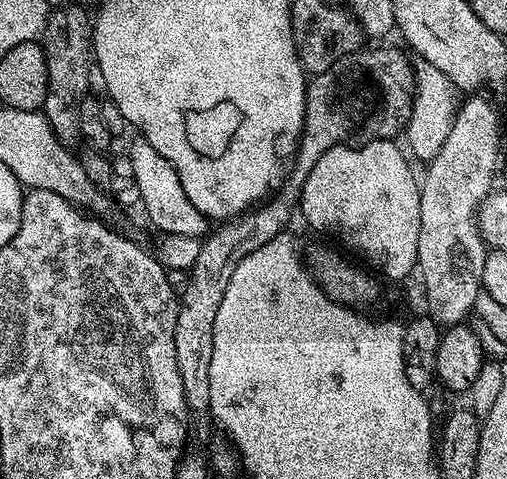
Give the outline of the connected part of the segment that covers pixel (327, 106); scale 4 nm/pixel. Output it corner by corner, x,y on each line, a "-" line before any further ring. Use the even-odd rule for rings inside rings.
375,47
372,51
367,51
368,49
360,49
349,53
345,57
341,57
339,63
334,63
329,69
325,69
325,73
314,76
308,82
307,85
307,104
305,105
305,121
303,122
303,135
299,139
299,146
296,147
293,156
293,162
289,167
289,174
286,176
285,182
278,188
277,193
270,196
269,202
266,205
256,206
254,209
230,220
224,222
222,225
210,232
203,239
203,244
201,245
201,253
197,253
197,259
192,265
189,274
186,276
187,288
181,291
181,298
179,299
179,312
177,313
177,325
175,326
175,332
173,333
173,345
177,345
177,369
181,373
181,385
185,389
185,401
187,402
188,408
192,412
203,411
206,412
209,408
209,361
213,361
213,325
215,324
215,318
217,317
217,309
221,305
221,301
225,297
225,289
229,289
229,281
233,277
233,269
237,269
237,265
241,265
241,261
245,257
249,257
249,253
253,253
253,249
261,249
261,245
265,245
269,241
273,241
273,237
284,234
287,222
291,219
291,210
294,212
296,210
297,204
299,202
299,194
303,191
303,186
305,181
309,177
309,173
313,169
313,165
317,165
317,161
321,161
321,157
329,149
334,147
358,147
364,143
372,143
378,139
389,139
394,140
396,138
395,134
402,132
407,126
409,117
411,116
411,106
415,100
415,69
412,60
407,60
408,52
406,50
398,51
395,47

